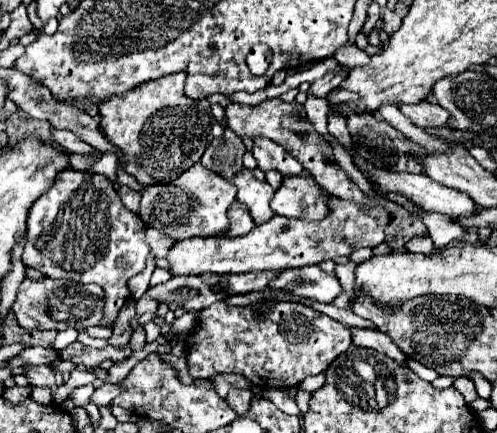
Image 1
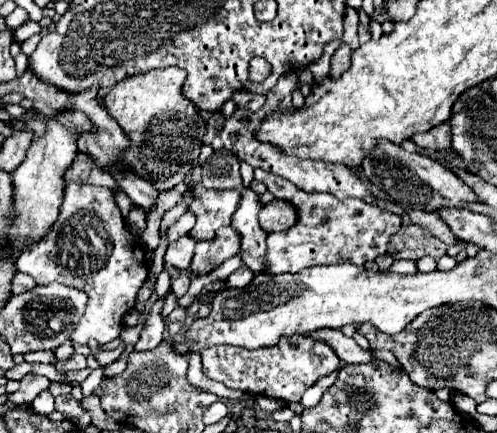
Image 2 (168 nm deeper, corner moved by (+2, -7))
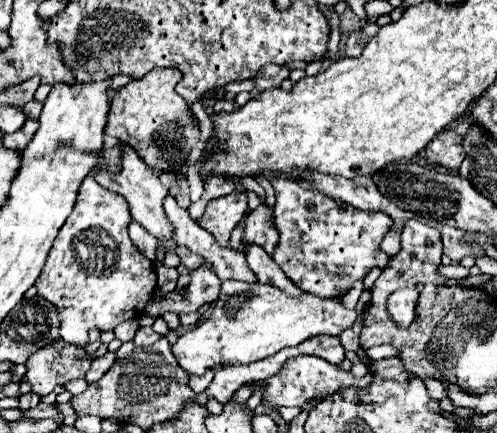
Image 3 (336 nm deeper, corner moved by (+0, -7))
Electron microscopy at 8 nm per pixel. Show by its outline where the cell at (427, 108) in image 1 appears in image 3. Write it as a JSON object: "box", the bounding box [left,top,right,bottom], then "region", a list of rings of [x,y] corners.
{"box":[426,130,466,170],"region":[[[454,130],[440,132],[428,146],[426,146],[426,158],[438,166],[444,166],[448,170],[458,170],[462,160],[466,158],[466,152],[462,148],[462,136]]]}

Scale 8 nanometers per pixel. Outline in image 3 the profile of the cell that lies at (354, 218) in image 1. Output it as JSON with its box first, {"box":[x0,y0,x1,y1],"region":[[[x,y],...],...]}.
{"box":[270,180,390,298],"region":[[[294,180],[270,182],[276,190],[274,220],[280,232],[280,244],[274,252],[274,262],[302,292],[320,298],[340,298],[372,268],[388,266],[390,256],[380,250],[380,242],[390,230],[390,216],[356,210],[342,200],[330,198],[316,188]]]}

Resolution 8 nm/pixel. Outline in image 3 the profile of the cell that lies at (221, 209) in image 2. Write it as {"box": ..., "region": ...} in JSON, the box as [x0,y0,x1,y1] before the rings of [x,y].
{"box":[200,192,248,246],"region":[[[234,192],[228,196],[216,198],[206,206],[206,212],[200,218],[200,226],[208,230],[220,246],[228,246],[230,234],[236,228],[236,224],[242,220],[246,210],[248,206],[246,206],[244,192]]]}

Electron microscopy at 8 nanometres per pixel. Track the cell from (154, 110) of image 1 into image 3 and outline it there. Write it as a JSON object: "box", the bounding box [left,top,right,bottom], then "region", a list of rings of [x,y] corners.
{"box":[104,68,200,174],"region":[[[158,68],[138,80],[130,80],[112,96],[106,118],[104,132],[118,138],[122,144],[130,144],[138,156],[158,174],[170,172],[190,160],[200,144],[198,122],[188,110],[184,98],[174,90],[180,80],[182,72],[176,68]]]}

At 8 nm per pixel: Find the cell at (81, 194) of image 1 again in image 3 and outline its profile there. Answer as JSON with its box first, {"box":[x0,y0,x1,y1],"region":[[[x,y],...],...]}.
{"box":[36,176,156,348],"region":[[[92,176],[82,182],[78,202],[60,228],[36,284],[38,296],[58,308],[60,338],[64,342],[86,348],[90,328],[114,330],[126,320],[140,318],[152,300],[156,270],[130,240],[130,220],[132,216],[122,196],[102,188]]]}

